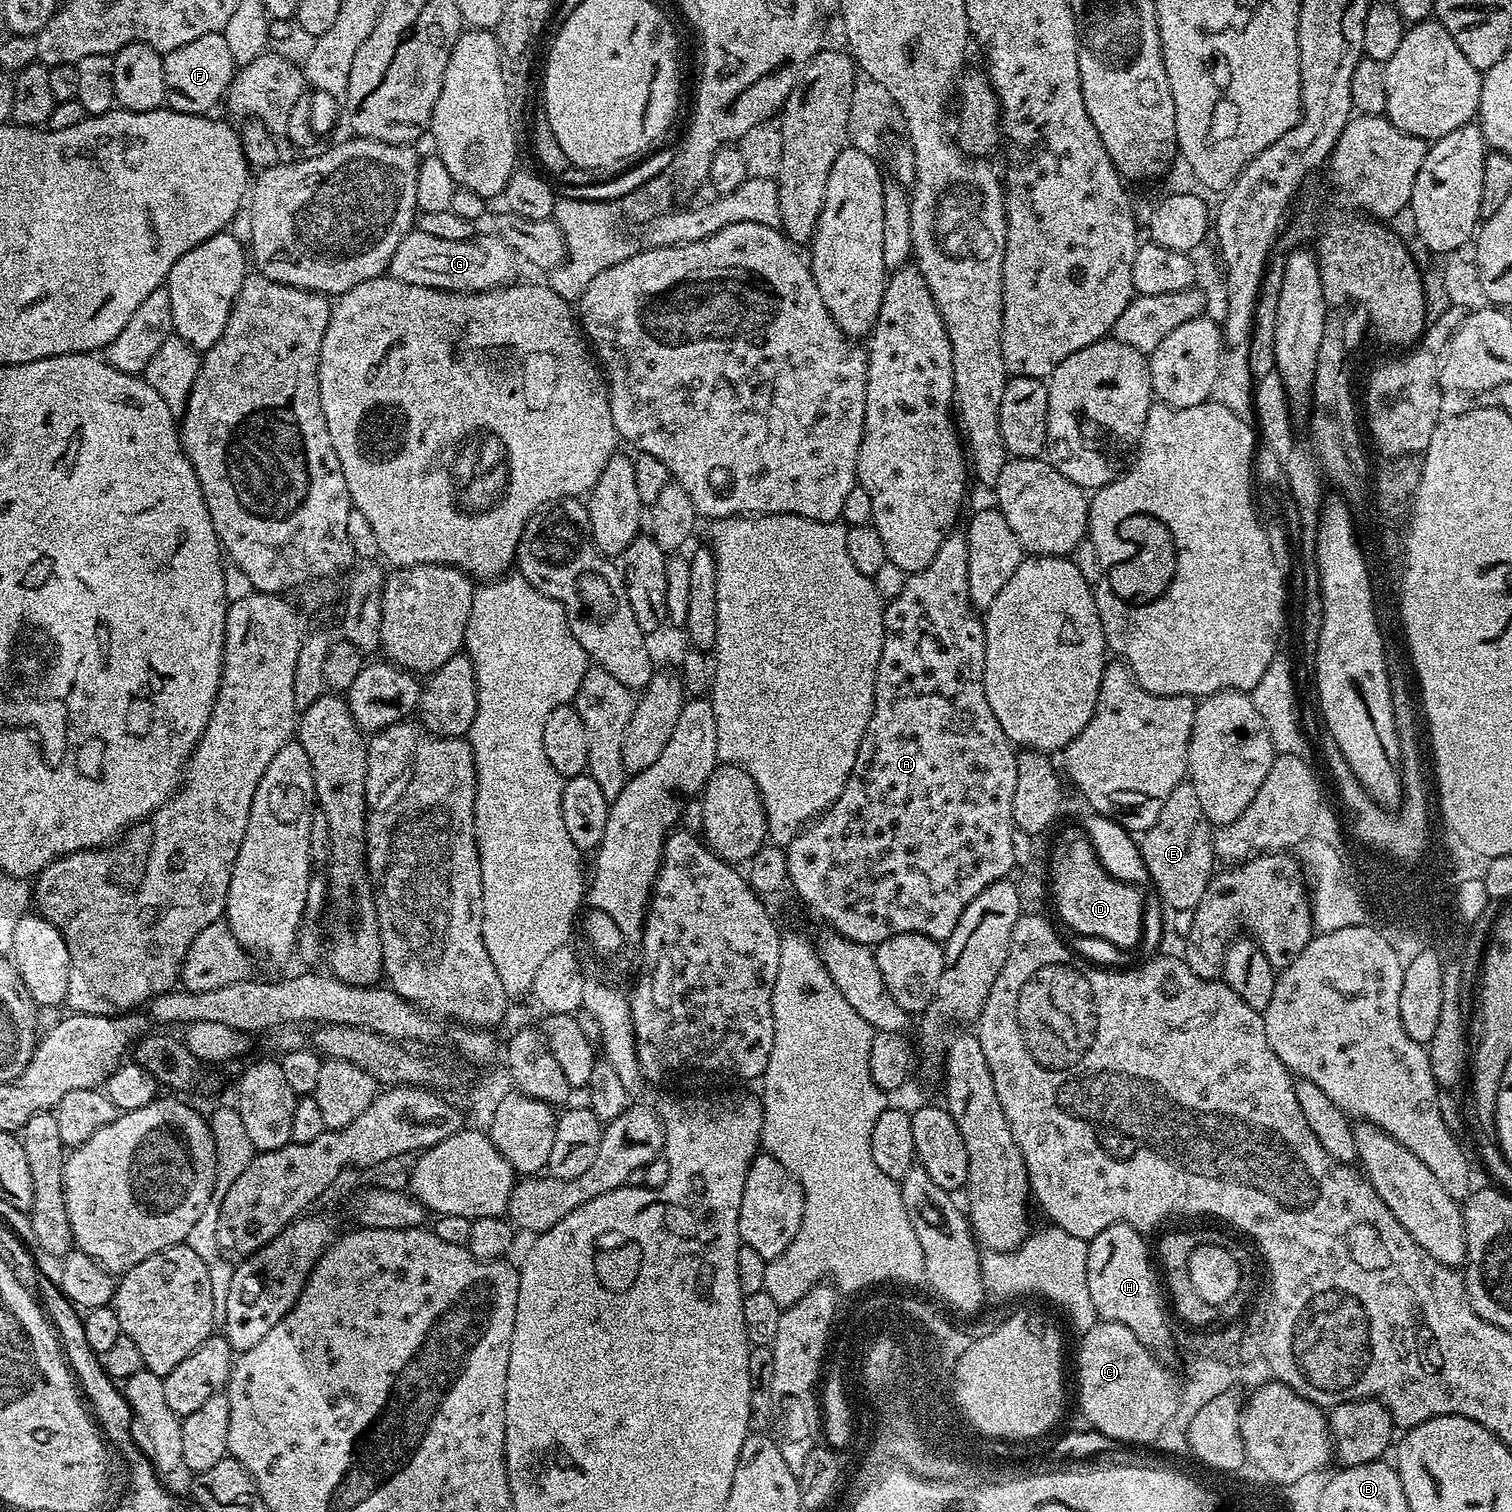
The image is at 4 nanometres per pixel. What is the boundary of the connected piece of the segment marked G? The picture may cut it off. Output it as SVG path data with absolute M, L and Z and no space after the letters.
M413 230L398 242L398 250L388 263L388 272L396 280L414 286L437 288L443 292L489 292L491 288L503 288L515 281L518 257L501 236L473 235L471 240L450 242L447 238L434 238Z

